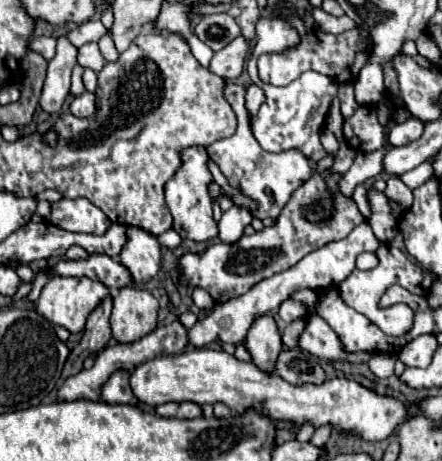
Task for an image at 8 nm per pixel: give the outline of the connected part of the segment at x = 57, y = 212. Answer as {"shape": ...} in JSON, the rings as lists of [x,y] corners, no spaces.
{"shape":[[[60,199],[52,203],[50,221],[66,231],[104,235],[110,229],[110,219],[88,199]]]}

